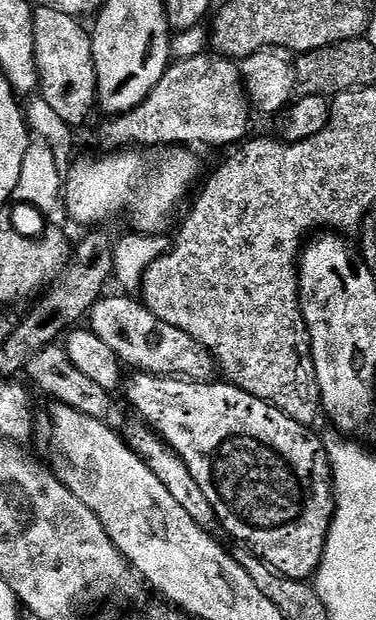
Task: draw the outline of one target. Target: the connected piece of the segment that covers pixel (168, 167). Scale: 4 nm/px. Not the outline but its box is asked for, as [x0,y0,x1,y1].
[66,148,199,292]

